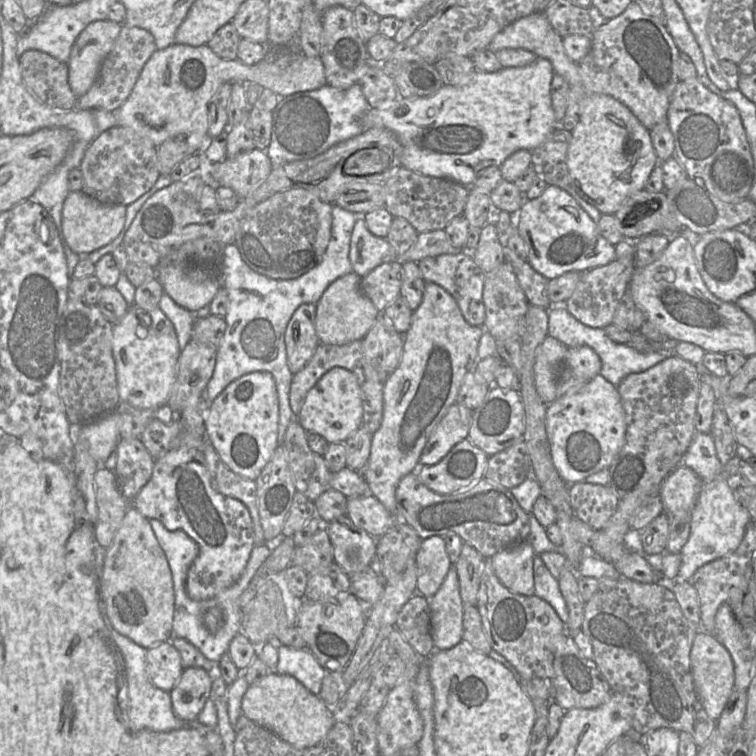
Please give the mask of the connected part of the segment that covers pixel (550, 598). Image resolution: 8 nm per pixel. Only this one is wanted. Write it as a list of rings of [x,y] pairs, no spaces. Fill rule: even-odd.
[[[537,554],[533,559],[533,573],[535,595],[547,601],[555,609],[560,619],[567,624],[568,606],[560,591],[558,580]]]

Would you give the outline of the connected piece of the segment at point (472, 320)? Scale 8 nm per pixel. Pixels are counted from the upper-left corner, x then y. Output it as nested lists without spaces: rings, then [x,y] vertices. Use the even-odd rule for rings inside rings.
[[[461,251],[457,254],[441,254],[420,260],[418,266],[426,282],[433,282],[443,287],[457,302],[464,319],[473,326],[483,326],[485,307],[483,288],[485,273],[472,257],[472,252]]]

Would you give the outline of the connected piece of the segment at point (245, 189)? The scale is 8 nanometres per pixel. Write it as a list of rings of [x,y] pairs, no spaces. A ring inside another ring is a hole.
[[[254,148],[209,164],[207,168],[212,183],[231,188],[241,200],[264,182],[272,165],[265,151]]]

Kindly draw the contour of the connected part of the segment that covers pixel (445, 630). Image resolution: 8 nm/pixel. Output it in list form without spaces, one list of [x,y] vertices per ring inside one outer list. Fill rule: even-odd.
[[[455,564],[430,598],[430,632],[436,650],[446,650],[462,641],[464,602]]]

